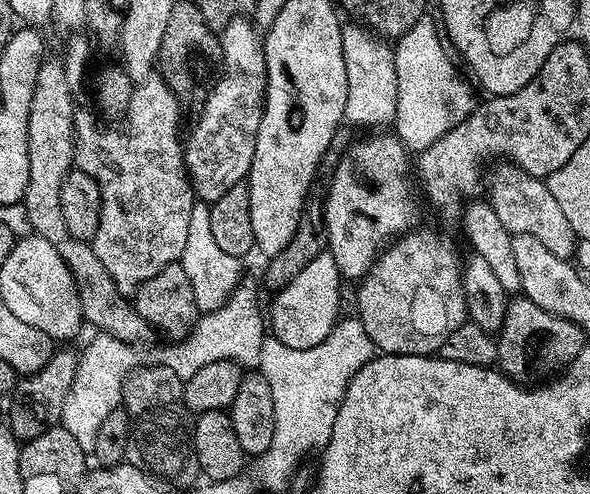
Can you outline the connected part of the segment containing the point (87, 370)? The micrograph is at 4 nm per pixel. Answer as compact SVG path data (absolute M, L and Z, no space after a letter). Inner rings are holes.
M105 334L95 335L95 340L80 352L76 366L75 381L64 399L62 419L60 426L76 438L83 452L90 454L96 441L96 434L104 418L116 410L122 403L122 387L126 376L133 368L139 367L140 359L136 353L135 345L125 344Z

